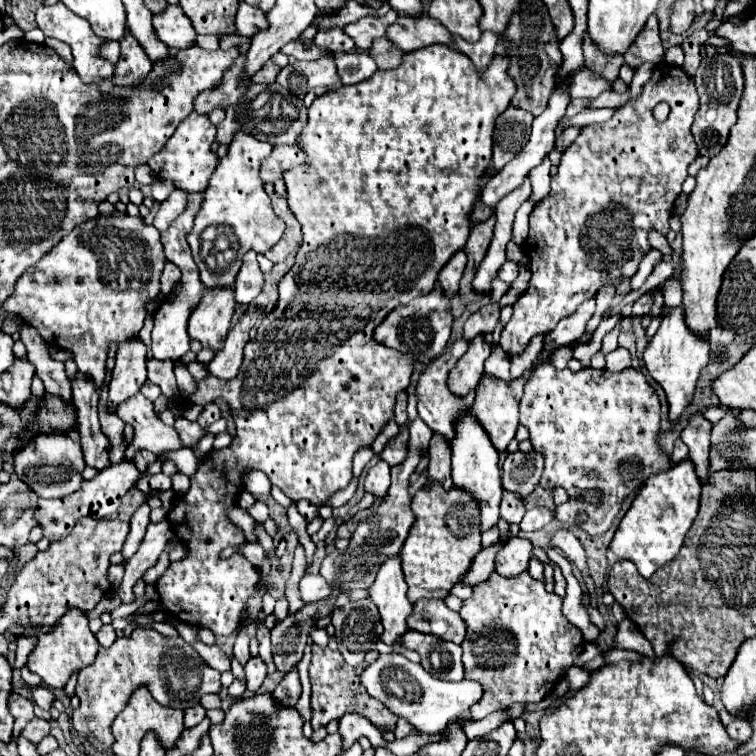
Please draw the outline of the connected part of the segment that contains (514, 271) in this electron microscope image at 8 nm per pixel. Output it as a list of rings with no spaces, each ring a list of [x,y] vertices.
[[[504,262],[502,268],[498,270],[498,278],[506,284],[512,284],[518,276],[518,264],[516,262]]]

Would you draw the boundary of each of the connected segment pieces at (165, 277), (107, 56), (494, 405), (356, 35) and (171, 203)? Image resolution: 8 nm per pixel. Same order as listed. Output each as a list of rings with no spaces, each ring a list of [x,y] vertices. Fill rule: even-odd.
[[[166,264],[164,266],[164,272],[162,272],[162,276],[160,276],[160,284],[162,284],[162,294],[166,296],[166,294],[170,294],[172,292],[172,288],[178,284],[178,280],[180,280],[180,268],[176,266],[176,264]]]
[[[106,42],[106,44],[102,44],[102,48],[100,48],[98,54],[104,60],[110,60],[112,64],[116,64],[118,62],[118,56],[120,56],[120,44],[118,42]]]
[[[528,370],[524,372],[522,378],[518,380],[512,380],[510,384],[496,378],[496,376],[484,376],[478,390],[476,390],[476,402],[470,410],[470,414],[474,416],[474,420],[478,420],[478,424],[486,430],[486,434],[490,436],[494,448],[498,452],[504,452],[508,448],[508,444],[512,442],[512,438],[516,436],[516,430],[518,430],[518,404],[520,404],[520,398],[522,398],[522,392],[524,392],[524,384],[526,384],[526,376],[528,376]]]
[[[392,10],[380,18],[378,16],[364,16],[362,20],[348,24],[344,28],[344,32],[356,42],[356,46],[360,50],[368,50],[376,38],[382,38],[386,34],[386,28],[390,24],[394,24],[396,18],[398,18],[398,14],[394,14]]]
[[[176,188],[176,190],[170,194],[170,198],[160,204],[160,210],[158,210],[158,214],[156,214],[154,222],[152,222],[154,228],[158,228],[160,232],[166,230],[166,228],[170,226],[170,222],[172,222],[178,214],[182,214],[182,210],[186,208],[186,202],[188,202],[188,194]]]

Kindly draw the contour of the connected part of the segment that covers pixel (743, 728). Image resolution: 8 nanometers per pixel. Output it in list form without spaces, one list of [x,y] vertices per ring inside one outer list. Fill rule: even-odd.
[[[726,710],[718,712],[718,716],[720,716],[722,726],[726,728],[728,736],[734,738],[734,740],[738,740],[740,744],[746,742],[746,740],[752,736],[752,726],[750,726],[748,718],[734,718],[734,716],[730,716]]]

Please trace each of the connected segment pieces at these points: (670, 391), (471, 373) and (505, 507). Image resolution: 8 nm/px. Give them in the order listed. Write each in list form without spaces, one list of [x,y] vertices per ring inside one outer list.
[[[682,306],[668,312],[662,318],[662,324],[660,324],[656,336],[644,350],[644,366],[646,366],[648,374],[666,392],[666,400],[668,400],[668,408],[670,408],[670,414],[668,414],[670,424],[676,424],[680,420],[684,408],[692,402],[698,376],[700,376],[702,368],[708,364],[708,360],[710,360],[710,344],[704,338],[698,338],[688,330],[688,326],[684,322]]]
[[[476,336],[470,342],[468,352],[456,362],[456,366],[448,374],[448,388],[456,396],[466,396],[474,390],[484,372],[484,360],[490,356],[490,346],[482,336]]]
[[[504,492],[502,504],[500,504],[500,518],[506,520],[508,524],[520,524],[526,508],[522,498],[514,496],[514,492]]]

